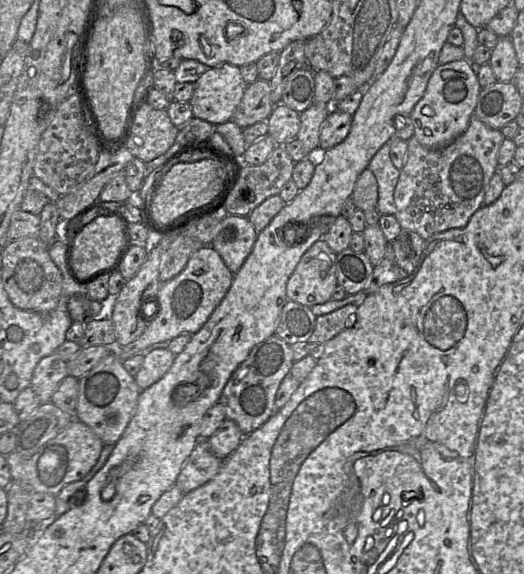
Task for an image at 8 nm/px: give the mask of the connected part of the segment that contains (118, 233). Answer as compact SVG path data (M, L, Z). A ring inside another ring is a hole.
M116 215L91 219L72 238L70 265L78 278L112 265L123 243L121 222Z

